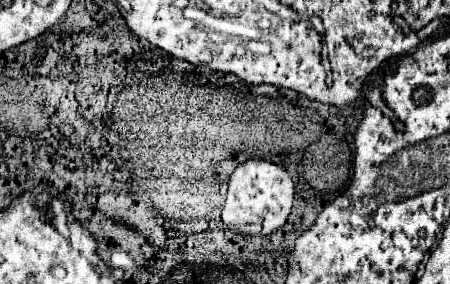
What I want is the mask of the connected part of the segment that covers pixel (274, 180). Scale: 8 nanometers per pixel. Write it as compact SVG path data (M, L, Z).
M246 160L236 166L228 180L228 194L222 208L222 222L236 232L242 232L256 224L260 226L260 234L272 234L282 228L290 216L294 202L294 180L286 172L286 168L270 162L270 160Z

